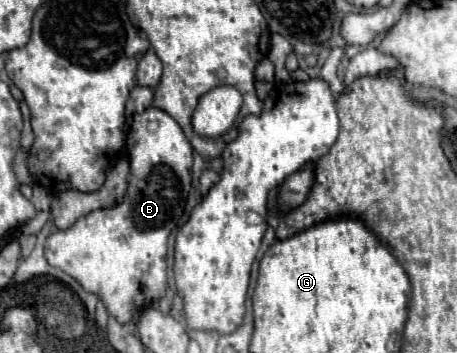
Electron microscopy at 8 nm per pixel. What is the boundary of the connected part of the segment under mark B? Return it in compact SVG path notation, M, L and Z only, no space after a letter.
M149 107L143 113L135 113L125 139L131 179L121 203L105 209L95 209L93 213L81 217L73 227L65 231L55 231L45 241L45 259L51 267L57 267L77 279L81 287L89 293L101 297L107 307L107 313L127 323L137 323L141 311L147 307L157 307L165 297L167 289L167 239L171 229L179 223L185 203L191 191L191 167L193 167L193 149L183 135L179 123L169 117L165 111Z

